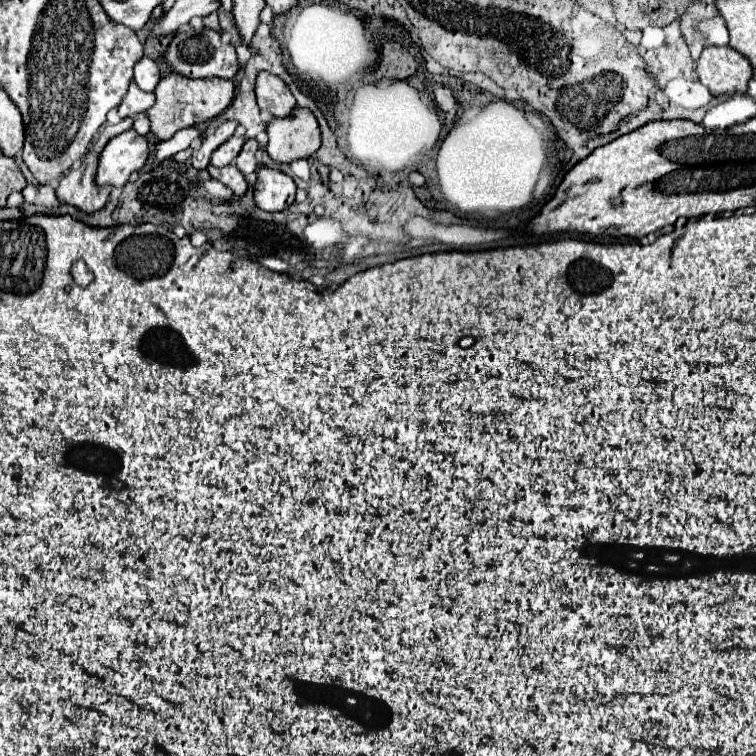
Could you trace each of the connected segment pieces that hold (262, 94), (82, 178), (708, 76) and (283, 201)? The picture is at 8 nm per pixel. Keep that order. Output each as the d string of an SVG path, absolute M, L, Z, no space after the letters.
M260 72L258 74L258 78L256 78L256 98L258 98L260 110L266 110L274 118L286 118L296 108L296 100L294 100L292 92L288 90L288 86L278 76L274 76L270 72Z
M134 120L130 122L120 122L114 126L104 126L104 130L100 132L98 140L94 142L94 146L90 148L90 152L80 160L78 166L74 166L70 170L70 174L66 174L60 180L60 186L56 190L56 196L60 202L70 204L86 214L94 214L98 210L102 210L108 202L108 194L110 188L108 186L96 186L94 174L96 174L96 166L98 166L98 156L102 152L102 148L108 144L110 138L118 136L120 132L126 132L128 128L132 128Z
M708 46L702 50L696 70L700 82L712 94L744 94L752 78L752 66L732 46Z
M262 168L258 172L258 182L254 186L254 202L264 212L282 212L294 204L296 184L290 176L280 170Z

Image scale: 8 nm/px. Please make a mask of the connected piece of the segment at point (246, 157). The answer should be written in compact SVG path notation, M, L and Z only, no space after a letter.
M246 140L238 158L236 158L236 166L244 176L248 176L256 170L256 158L254 158L256 150L258 150L258 142L256 140Z

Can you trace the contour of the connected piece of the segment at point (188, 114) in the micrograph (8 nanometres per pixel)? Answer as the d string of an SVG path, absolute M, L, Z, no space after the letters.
M170 72L158 82L154 92L156 92L156 104L146 112L150 118L150 132L158 140L168 140L178 130L208 122L214 116L218 116L222 110L226 110L226 106L232 102L234 96L234 82L224 78L196 80L196 78L186 78L182 74Z

